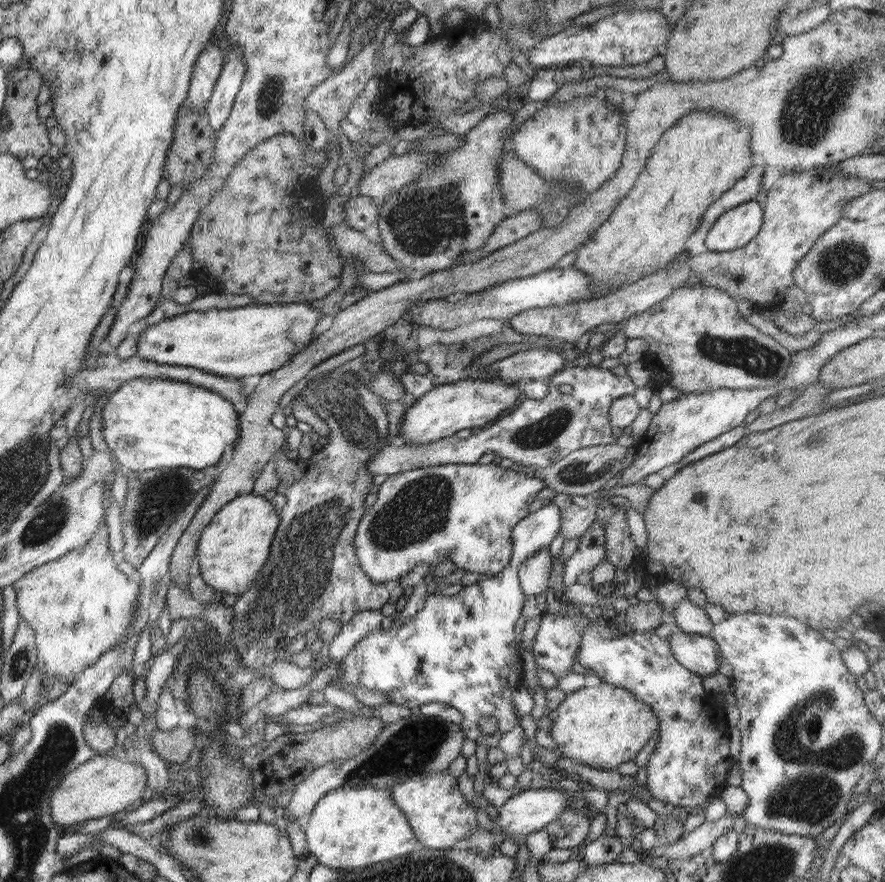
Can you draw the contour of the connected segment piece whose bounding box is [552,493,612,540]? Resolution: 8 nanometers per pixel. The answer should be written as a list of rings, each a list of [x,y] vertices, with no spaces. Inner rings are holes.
[[[556,494],[552,502],[556,503],[561,510],[561,527],[558,535],[566,540],[584,535],[589,530],[589,526],[597,520],[595,513],[597,502],[611,497],[594,498],[592,495]]]

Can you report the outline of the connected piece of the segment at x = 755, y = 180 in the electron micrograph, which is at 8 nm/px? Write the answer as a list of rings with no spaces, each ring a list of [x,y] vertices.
[[[757,163],[750,167],[749,171],[741,180],[738,180],[738,183],[734,184],[733,188],[724,192],[712,206],[706,209],[696,229],[708,232],[718,220],[718,217],[722,216],[722,213],[728,212],[731,208],[736,208],[740,204],[756,200],[763,186],[765,167],[763,163]]]

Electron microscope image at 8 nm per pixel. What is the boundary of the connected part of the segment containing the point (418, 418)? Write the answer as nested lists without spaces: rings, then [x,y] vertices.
[[[497,377],[469,378],[454,384],[434,387],[434,390],[426,392],[407,408],[398,430],[395,430],[393,435],[413,440],[411,444],[424,444],[455,436],[456,432],[464,428],[481,429],[491,420],[497,420],[499,414],[508,408],[514,408],[520,400],[523,400],[524,394],[515,389],[514,383]]]

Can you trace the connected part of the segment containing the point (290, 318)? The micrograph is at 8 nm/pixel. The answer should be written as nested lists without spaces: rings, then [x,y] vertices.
[[[307,303],[252,304],[206,312],[192,310],[148,326],[138,338],[137,355],[161,365],[192,367],[227,379],[263,375],[282,368],[294,355],[303,351],[302,346],[307,346],[313,340],[314,328],[321,318],[323,314]]]

